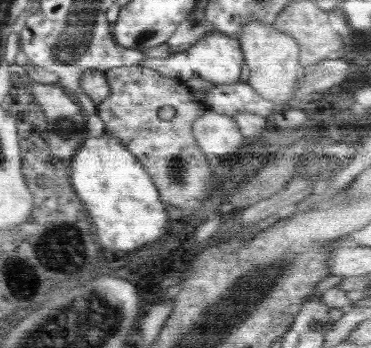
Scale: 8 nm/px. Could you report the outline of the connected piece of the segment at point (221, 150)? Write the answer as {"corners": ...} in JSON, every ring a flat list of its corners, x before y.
{"corners":[[205,112,193,122,192,128,198,147,213,161,225,162,227,156,232,156,229,154,236,153,243,144,237,123,227,115]]}

